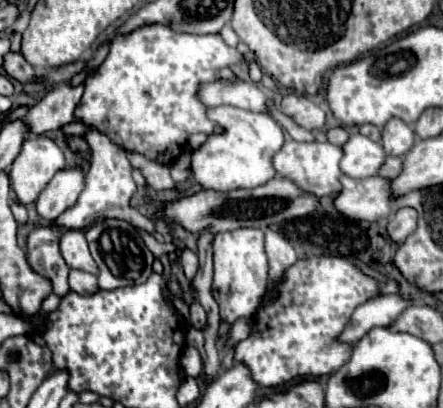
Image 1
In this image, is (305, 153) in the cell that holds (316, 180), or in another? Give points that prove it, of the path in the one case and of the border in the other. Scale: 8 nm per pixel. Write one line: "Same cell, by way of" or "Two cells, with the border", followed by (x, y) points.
Same cell, by way of (310, 167)

